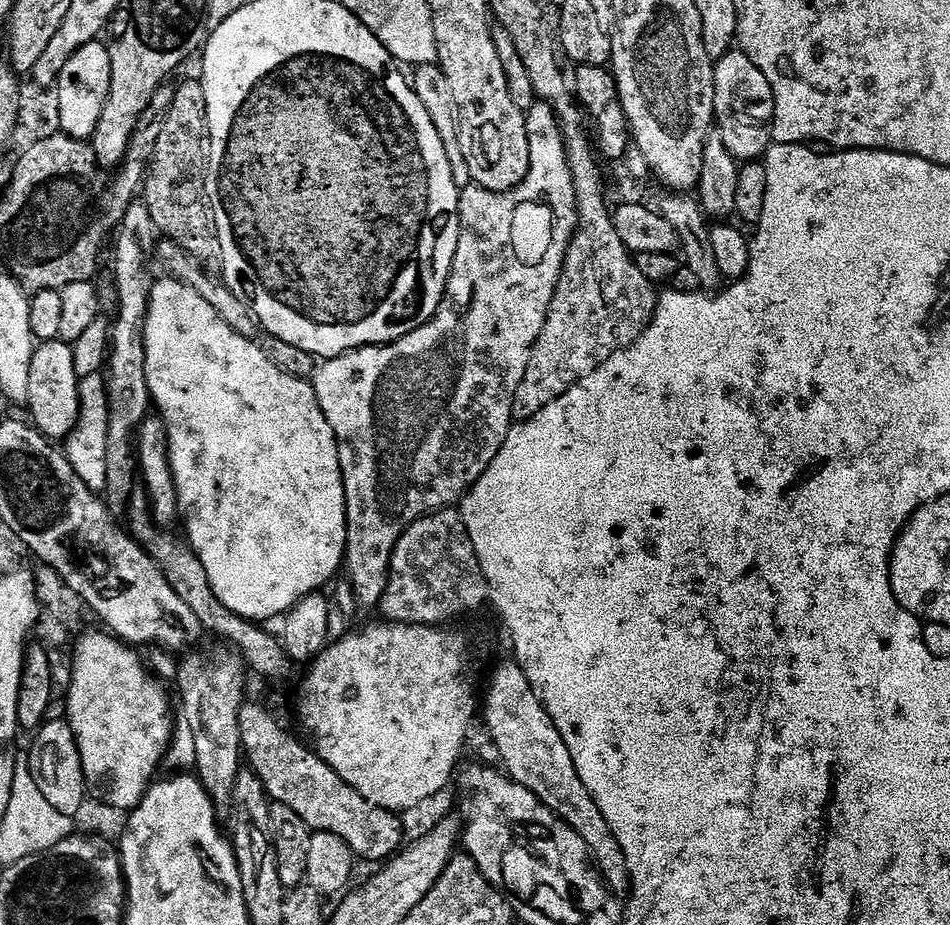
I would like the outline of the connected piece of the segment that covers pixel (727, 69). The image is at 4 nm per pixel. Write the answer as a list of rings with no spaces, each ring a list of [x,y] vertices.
[[[729,50],[721,60],[715,61],[714,86],[716,87],[715,127],[722,141],[722,147],[737,162],[759,161],[767,153],[772,138],[772,121],[776,118],[774,94],[766,74],[750,62],[750,58],[739,50]]]

